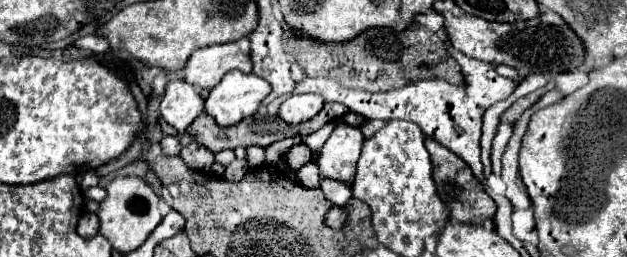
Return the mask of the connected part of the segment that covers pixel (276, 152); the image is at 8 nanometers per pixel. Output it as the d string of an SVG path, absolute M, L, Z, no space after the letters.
M296 135L275 142L265 148L265 164L276 165L278 160L294 145L302 142L302 136Z

